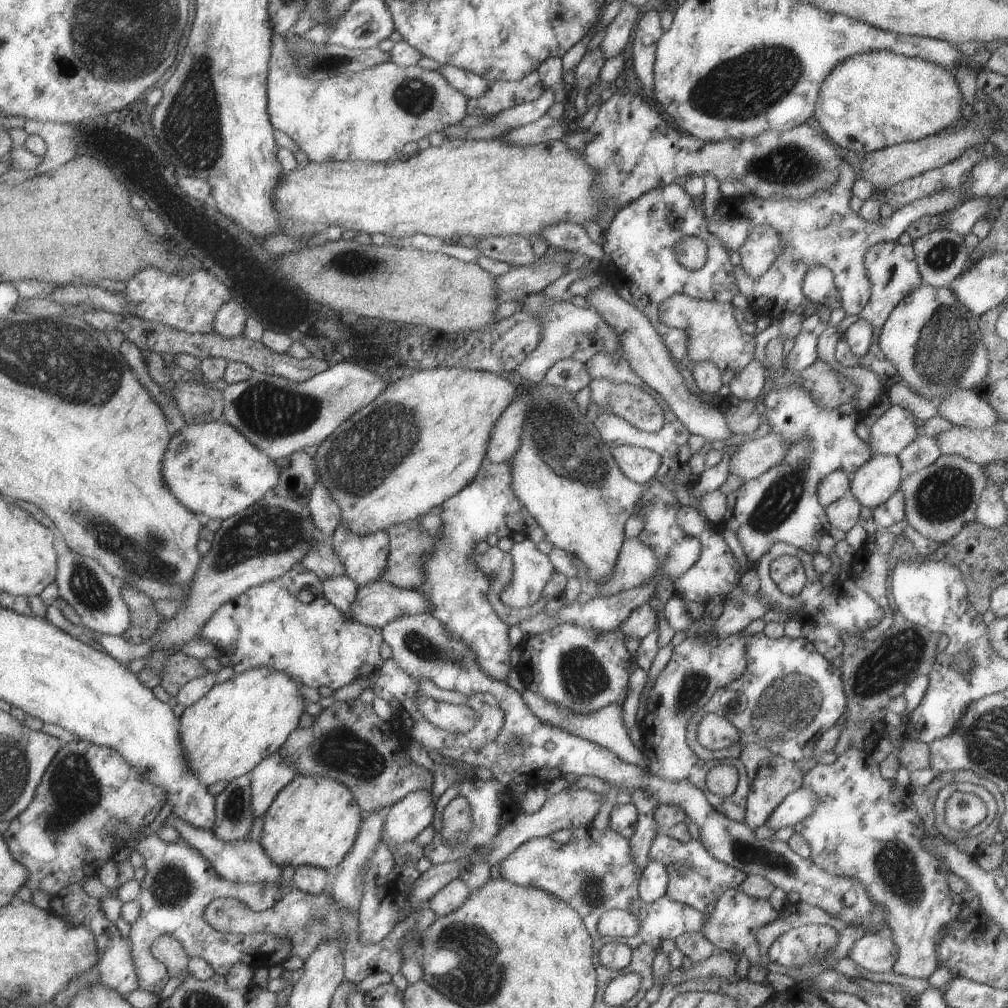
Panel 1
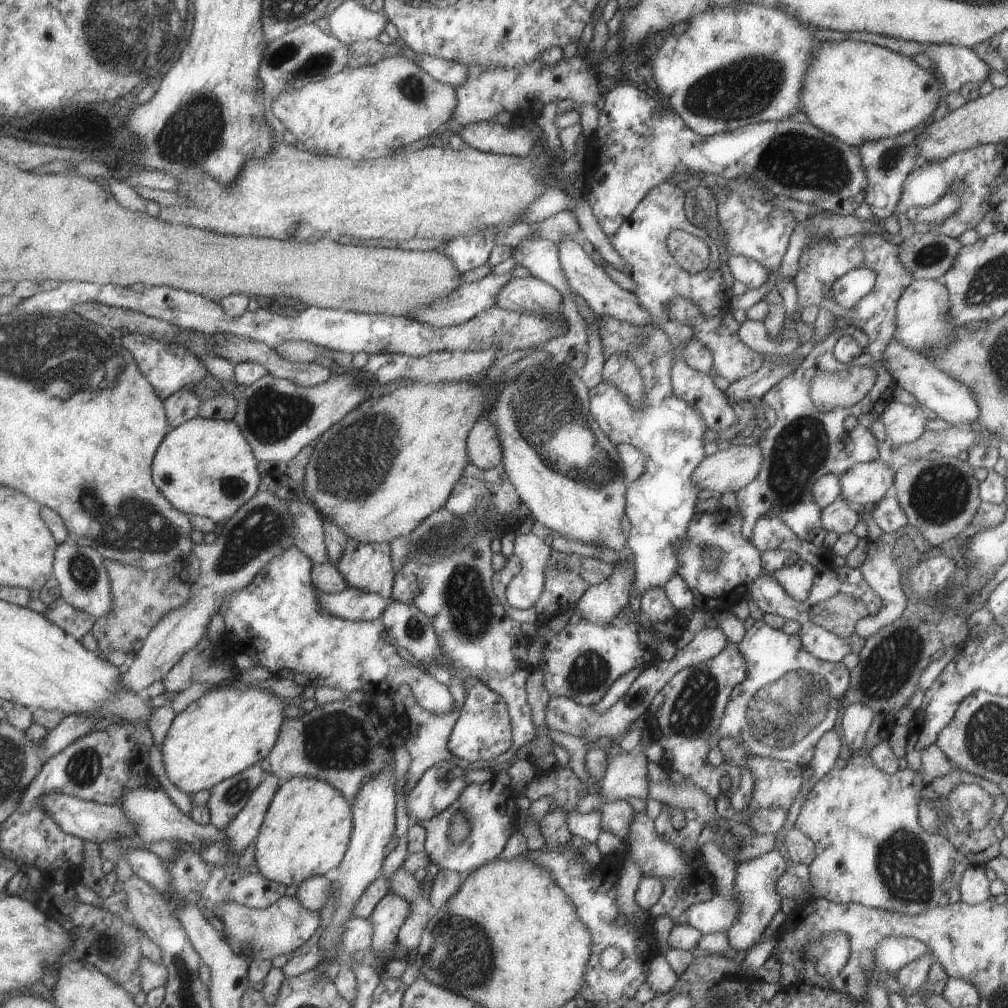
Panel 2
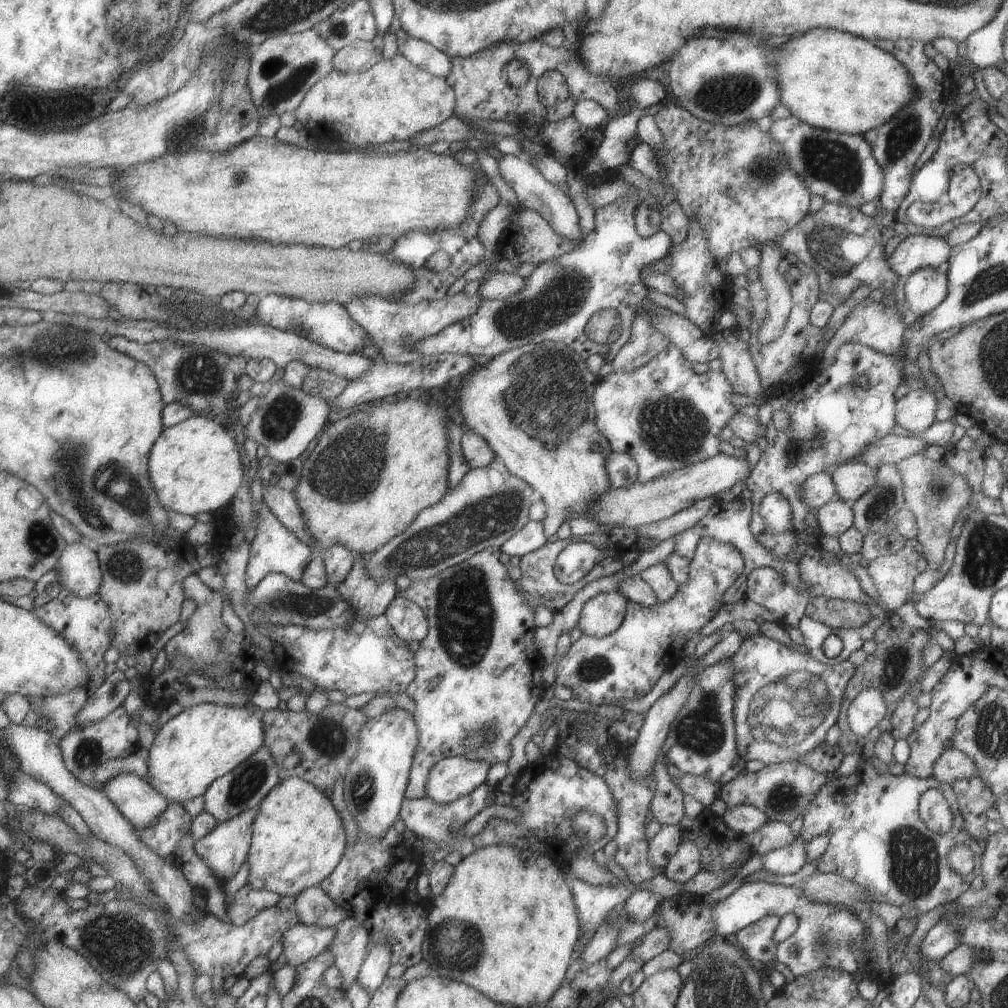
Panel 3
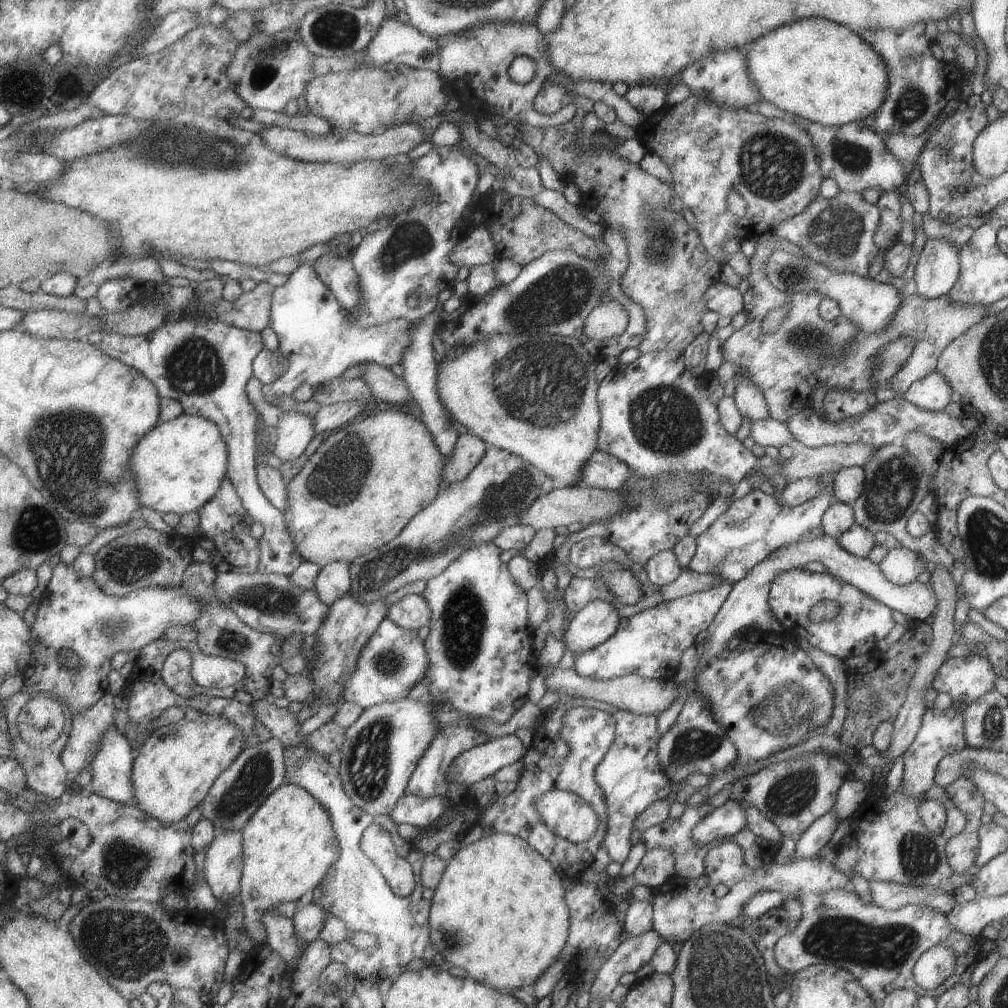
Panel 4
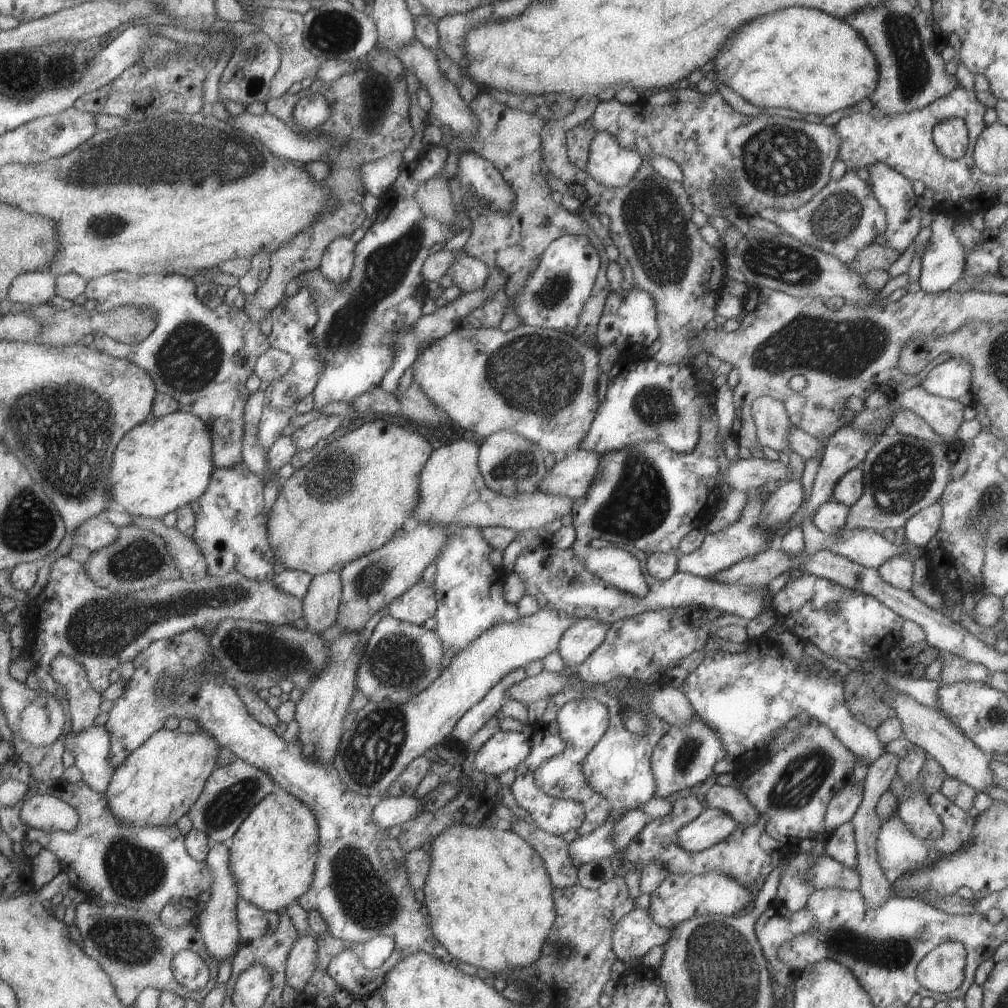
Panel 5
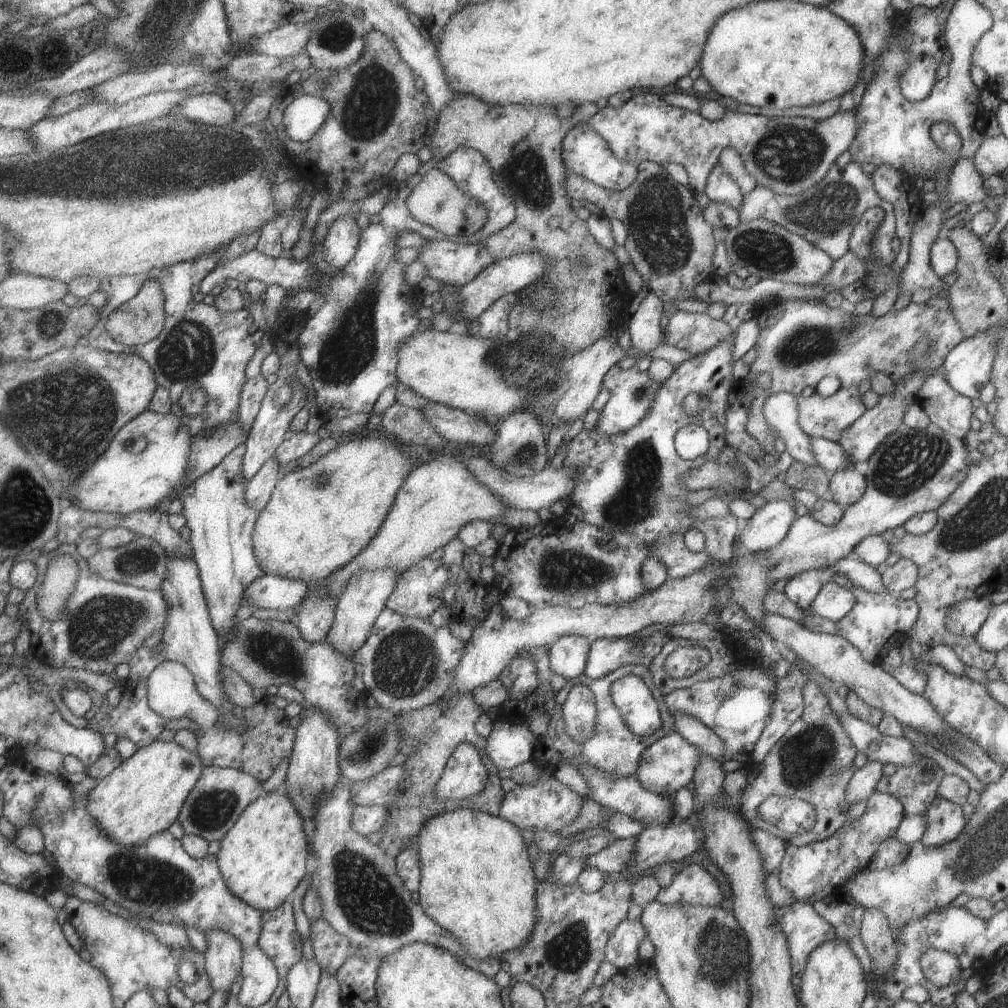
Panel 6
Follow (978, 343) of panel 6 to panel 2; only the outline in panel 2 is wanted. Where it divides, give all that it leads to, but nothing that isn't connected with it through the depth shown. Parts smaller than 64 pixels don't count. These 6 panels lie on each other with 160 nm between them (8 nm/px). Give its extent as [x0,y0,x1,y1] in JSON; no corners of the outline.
[879,400,927,446]

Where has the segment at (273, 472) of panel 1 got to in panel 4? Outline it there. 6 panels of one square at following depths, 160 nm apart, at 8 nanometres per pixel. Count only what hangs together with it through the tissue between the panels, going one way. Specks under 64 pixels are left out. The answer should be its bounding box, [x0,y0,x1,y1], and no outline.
[128,413,226,516]

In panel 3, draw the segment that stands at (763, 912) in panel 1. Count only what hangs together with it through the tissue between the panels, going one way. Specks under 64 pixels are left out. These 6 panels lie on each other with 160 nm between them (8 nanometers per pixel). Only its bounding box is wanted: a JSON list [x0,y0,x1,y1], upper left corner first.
[731,836,806,962]

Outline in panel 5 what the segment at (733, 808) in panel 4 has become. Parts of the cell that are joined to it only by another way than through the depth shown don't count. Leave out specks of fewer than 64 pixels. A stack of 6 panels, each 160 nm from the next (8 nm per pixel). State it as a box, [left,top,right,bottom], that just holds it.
[674,807,736,853]

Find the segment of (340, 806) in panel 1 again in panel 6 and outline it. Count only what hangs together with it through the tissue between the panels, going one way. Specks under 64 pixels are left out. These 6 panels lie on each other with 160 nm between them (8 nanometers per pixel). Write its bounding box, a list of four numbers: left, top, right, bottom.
[215,790,309,911]

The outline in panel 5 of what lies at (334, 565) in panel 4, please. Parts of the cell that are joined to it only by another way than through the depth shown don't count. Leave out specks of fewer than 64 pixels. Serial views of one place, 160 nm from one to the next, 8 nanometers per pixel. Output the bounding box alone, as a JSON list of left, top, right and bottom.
[302,571,340,633]

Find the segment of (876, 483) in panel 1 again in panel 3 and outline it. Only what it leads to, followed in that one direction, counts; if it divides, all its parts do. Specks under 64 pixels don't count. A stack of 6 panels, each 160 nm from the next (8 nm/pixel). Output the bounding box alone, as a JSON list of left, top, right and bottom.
[829,460,877,503]

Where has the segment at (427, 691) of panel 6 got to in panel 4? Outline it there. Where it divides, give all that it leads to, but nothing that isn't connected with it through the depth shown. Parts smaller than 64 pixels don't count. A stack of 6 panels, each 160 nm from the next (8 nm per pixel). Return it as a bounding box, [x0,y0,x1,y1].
[343,617,428,709]

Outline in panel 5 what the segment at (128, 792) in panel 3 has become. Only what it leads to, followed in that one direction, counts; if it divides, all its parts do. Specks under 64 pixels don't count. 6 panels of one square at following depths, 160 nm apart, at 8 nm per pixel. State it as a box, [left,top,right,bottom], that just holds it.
[63,725,114,794]

